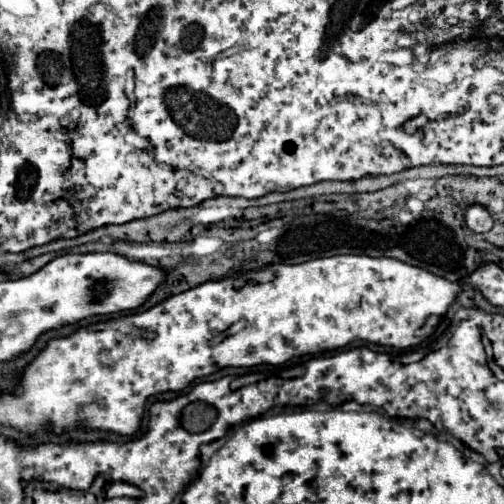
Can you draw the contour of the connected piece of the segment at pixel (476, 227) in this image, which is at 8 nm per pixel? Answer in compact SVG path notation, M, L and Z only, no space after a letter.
M472 205L472 207L466 209L466 225L468 225L474 233L483 233L492 229L493 219L484 207Z

